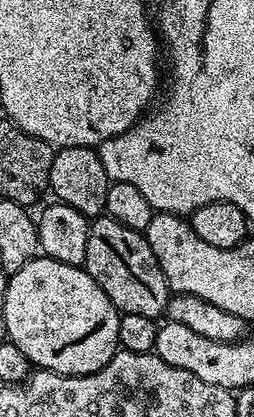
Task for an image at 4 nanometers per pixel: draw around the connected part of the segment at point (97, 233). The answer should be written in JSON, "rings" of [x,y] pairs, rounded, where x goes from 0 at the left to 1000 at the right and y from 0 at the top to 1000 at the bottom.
{"rings":[[[402,516],[354,528],[327,643],[406,688],[421,717],[476,751],[618,765],[661,743],[673,695],[626,640],[626,621],[610,621],[610,602],[594,602],[567,559],[484,544],[445,520]]]}

